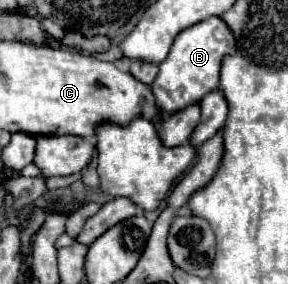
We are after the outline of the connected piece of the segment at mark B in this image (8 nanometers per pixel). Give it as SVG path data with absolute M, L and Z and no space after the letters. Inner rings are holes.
M209 17L185 31L181 31L167 55L159 65L159 73L151 83L155 103L163 115L177 113L193 103L199 103L207 93L219 89L219 69L221 59L235 51L235 39L229 27L219 17Z

